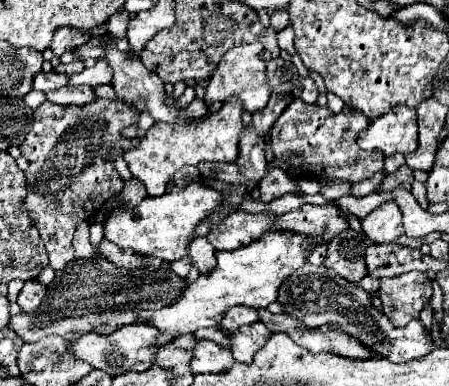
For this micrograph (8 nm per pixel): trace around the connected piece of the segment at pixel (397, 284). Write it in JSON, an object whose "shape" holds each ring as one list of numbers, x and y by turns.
{"shape":[[405,272,403,276,381,280,379,298,383,304,383,312,391,320,391,324,397,328,407,326,409,320,419,318,419,312,431,300,431,280,423,272]]}

